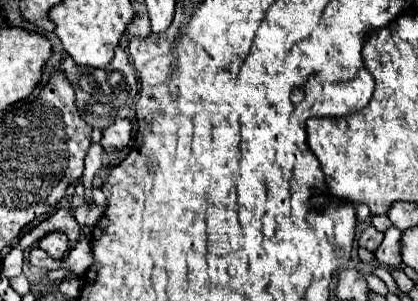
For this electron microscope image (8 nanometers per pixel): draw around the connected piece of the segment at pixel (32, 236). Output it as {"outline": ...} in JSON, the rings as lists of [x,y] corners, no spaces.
{"outline":[[[57,209],[51,217],[47,217],[47,219],[41,221],[37,227],[33,227],[29,233],[25,233],[17,245],[25,251],[25,249],[33,247],[39,239],[43,239],[47,233],[53,233],[53,231],[65,233],[71,243],[75,243],[75,241],[79,239],[81,229],[79,229],[77,221],[75,221],[71,209]]]}

